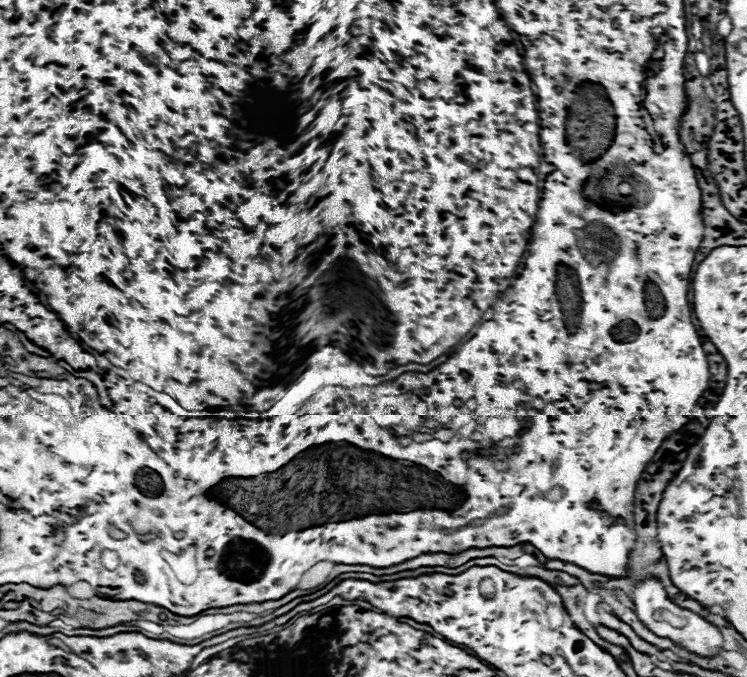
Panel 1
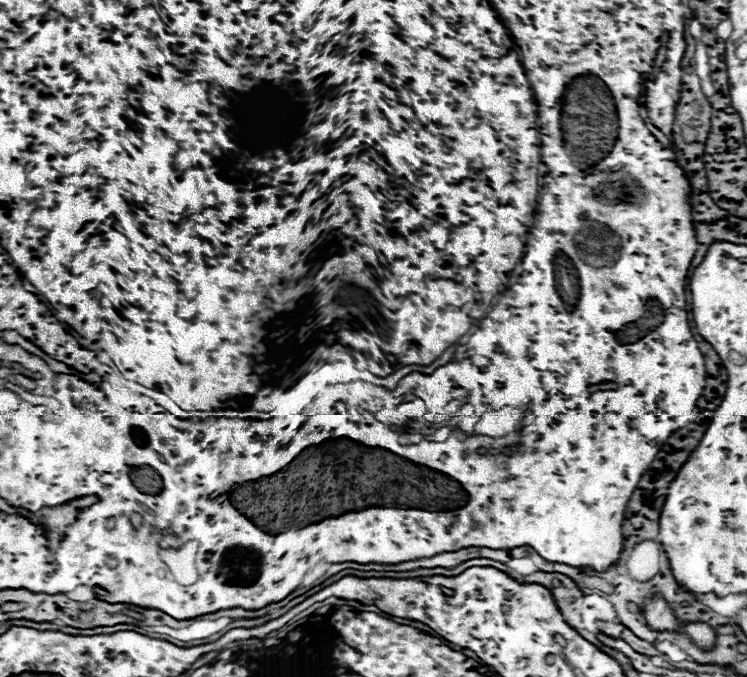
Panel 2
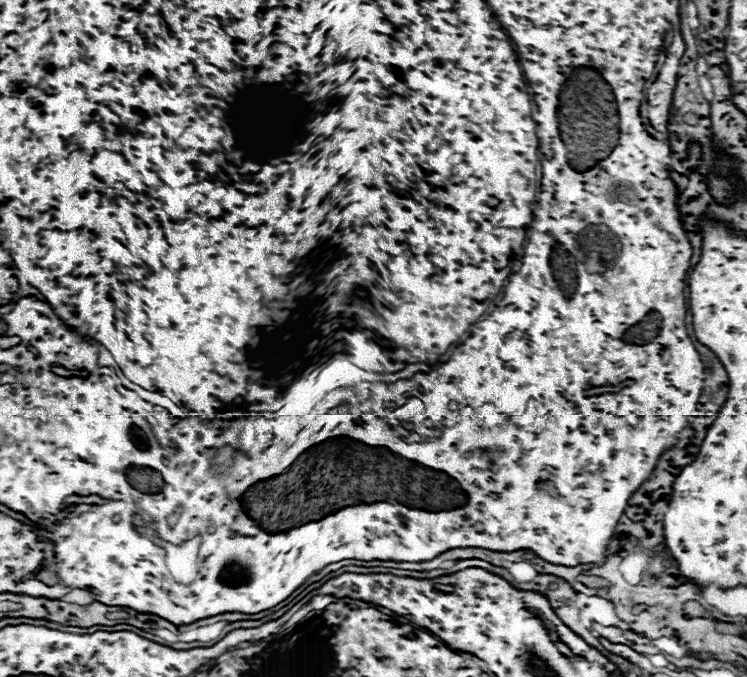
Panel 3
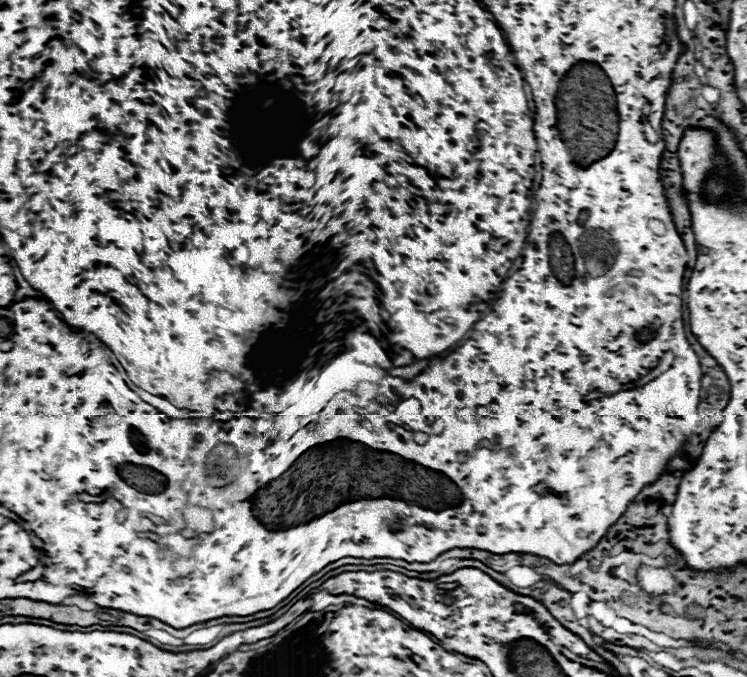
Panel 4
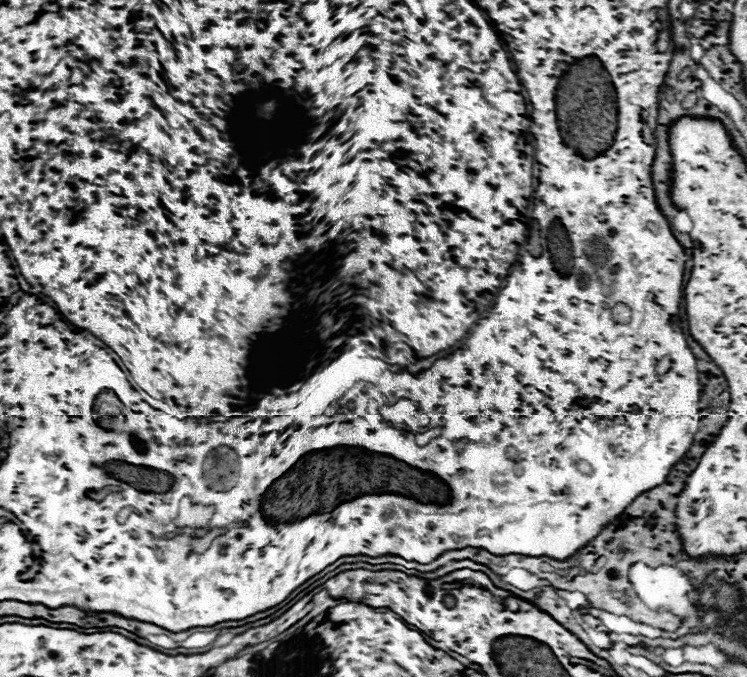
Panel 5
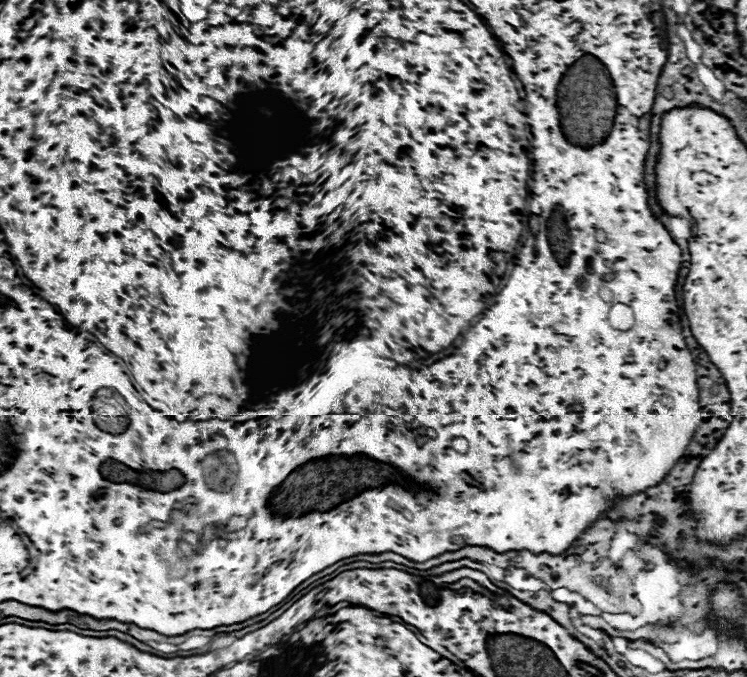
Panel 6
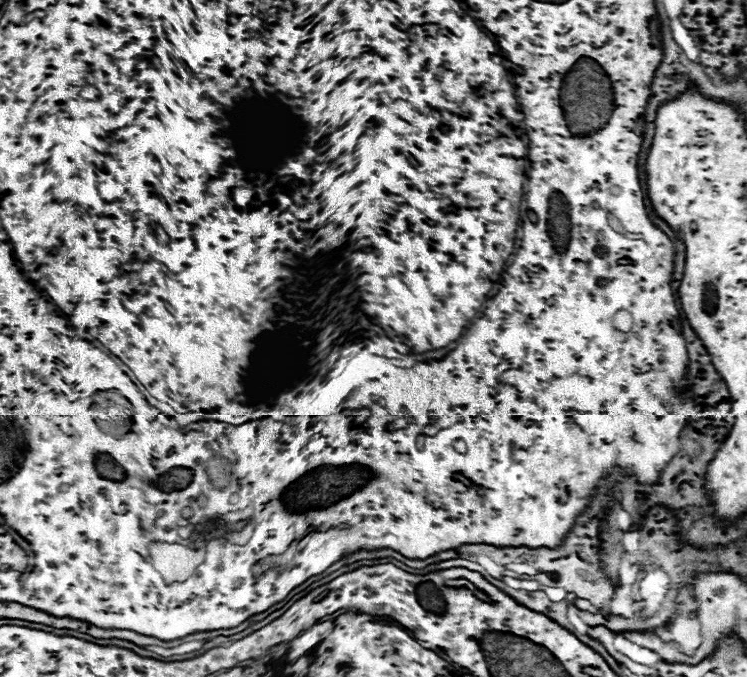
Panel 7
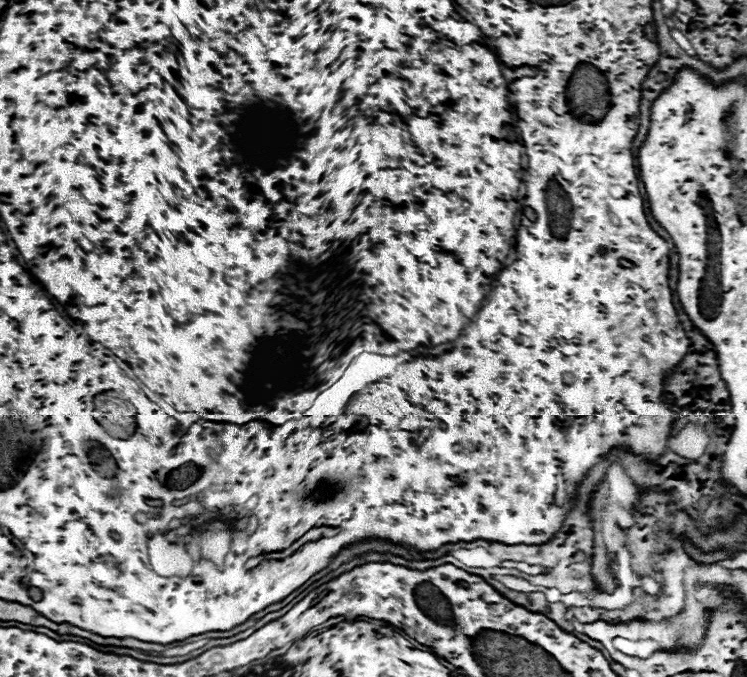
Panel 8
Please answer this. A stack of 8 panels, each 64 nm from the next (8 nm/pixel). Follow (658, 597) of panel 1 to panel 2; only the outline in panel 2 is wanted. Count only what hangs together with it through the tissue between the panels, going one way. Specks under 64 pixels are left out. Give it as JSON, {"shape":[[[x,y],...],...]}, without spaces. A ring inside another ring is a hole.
{"shape":[[[662,598],[642,606],[642,612],[646,612],[646,620],[654,630],[676,630],[676,618]],[[688,624],[684,630],[700,648],[710,648],[714,644],[714,632],[706,624]]]}

